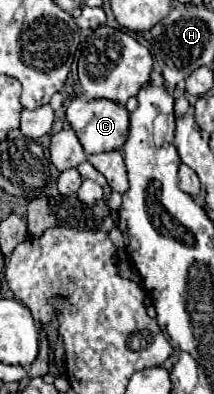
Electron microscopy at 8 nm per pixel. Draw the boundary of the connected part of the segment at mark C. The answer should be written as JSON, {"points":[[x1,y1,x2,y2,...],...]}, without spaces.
{"points":[[74,99,66,109,66,121,76,131,86,155,92,155,92,153,114,151,124,145,126,135,128,135,130,115,128,115,126,107,122,107,114,101,108,101,108,99,94,99,94,101]]}

